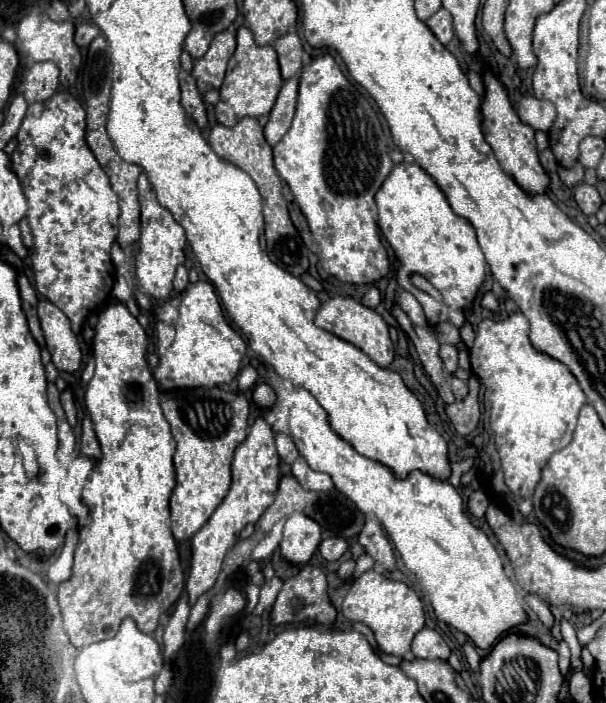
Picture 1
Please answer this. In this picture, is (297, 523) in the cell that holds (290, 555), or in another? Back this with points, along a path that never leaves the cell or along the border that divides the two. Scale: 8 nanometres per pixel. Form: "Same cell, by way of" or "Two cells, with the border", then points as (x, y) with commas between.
Same cell, by way of (292, 549)

